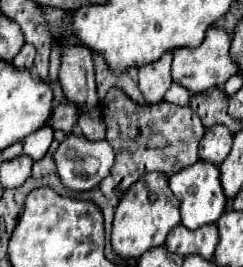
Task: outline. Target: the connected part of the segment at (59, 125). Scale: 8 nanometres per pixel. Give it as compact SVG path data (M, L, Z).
M63 103L59 107L53 109L47 125L53 129L53 131L63 131L63 133L71 133L75 123L77 123L77 117L79 117L79 109L73 105L73 103Z

